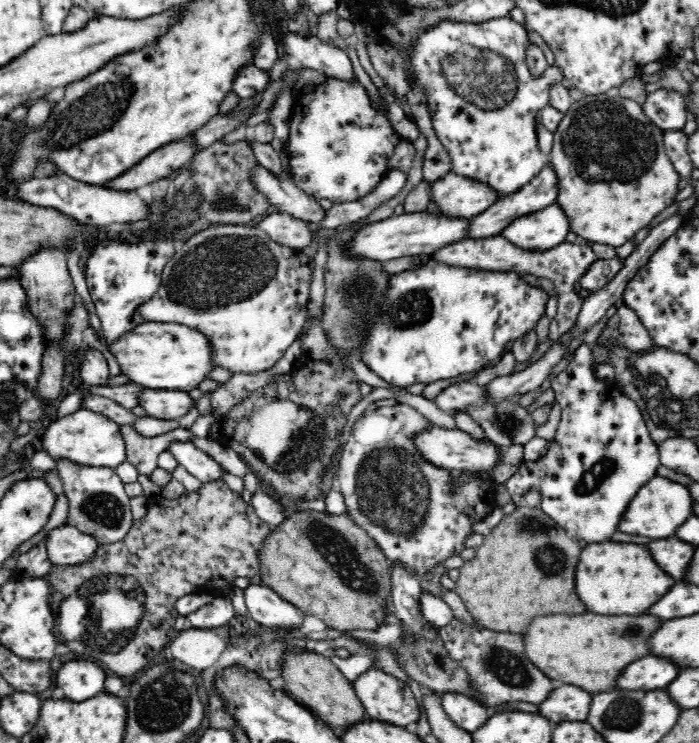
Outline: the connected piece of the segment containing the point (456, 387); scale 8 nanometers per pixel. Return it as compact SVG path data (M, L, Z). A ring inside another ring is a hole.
M462 381L452 384L444 390L440 390L434 403L444 411L463 410L470 420L476 421L484 430L485 437L501 448L514 446L514 444L523 446L536 436L536 423L526 407L522 407L518 401L512 400L512 397L497 403L488 401L486 387L480 386L476 382Z

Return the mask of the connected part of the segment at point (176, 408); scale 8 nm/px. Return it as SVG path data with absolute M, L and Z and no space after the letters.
M143 387L138 405L142 406L148 417L179 420L192 410L194 402L187 392Z

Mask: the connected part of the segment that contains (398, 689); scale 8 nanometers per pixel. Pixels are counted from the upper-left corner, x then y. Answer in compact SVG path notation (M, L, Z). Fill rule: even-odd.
M371 668L352 684L358 699L364 706L367 718L401 727L408 726L410 722L418 722L420 706L406 682L402 682L390 674L385 674L383 670Z

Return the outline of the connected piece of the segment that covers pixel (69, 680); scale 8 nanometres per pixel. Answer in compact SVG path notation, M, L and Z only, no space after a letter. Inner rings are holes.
M70 660L66 662L58 672L55 672L56 688L61 688L64 693L64 697L67 700L73 702L83 702L89 700L102 693L104 690L104 683L106 680L106 674L104 674L105 668L102 668L101 664L94 664L94 662L86 660Z

